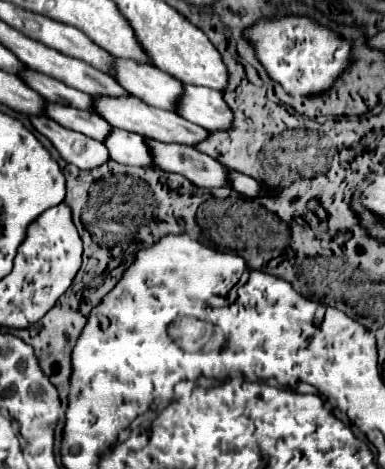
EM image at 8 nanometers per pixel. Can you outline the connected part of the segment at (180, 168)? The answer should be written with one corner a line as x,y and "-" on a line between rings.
151,142
151,150
155,150
157,168
177,172
191,180
195,186
201,188
231,186
229,170
215,158
209,158
207,154
199,152
197,148
163,146
163,142

